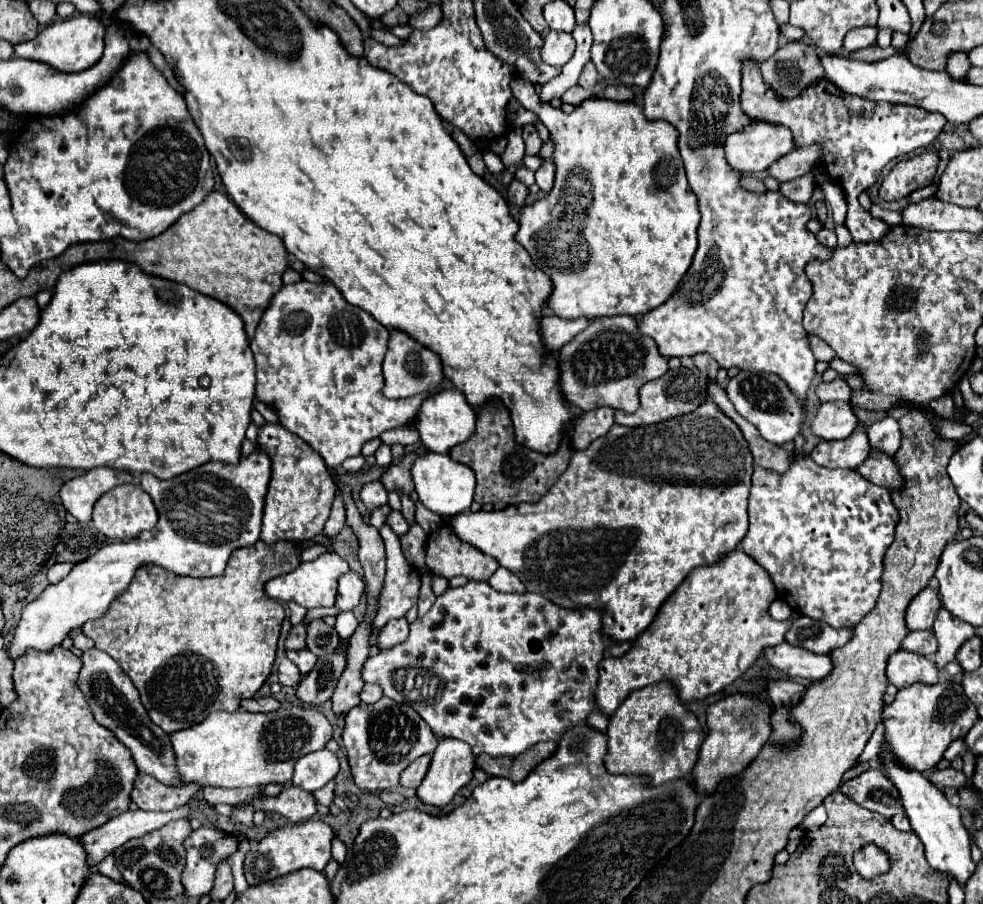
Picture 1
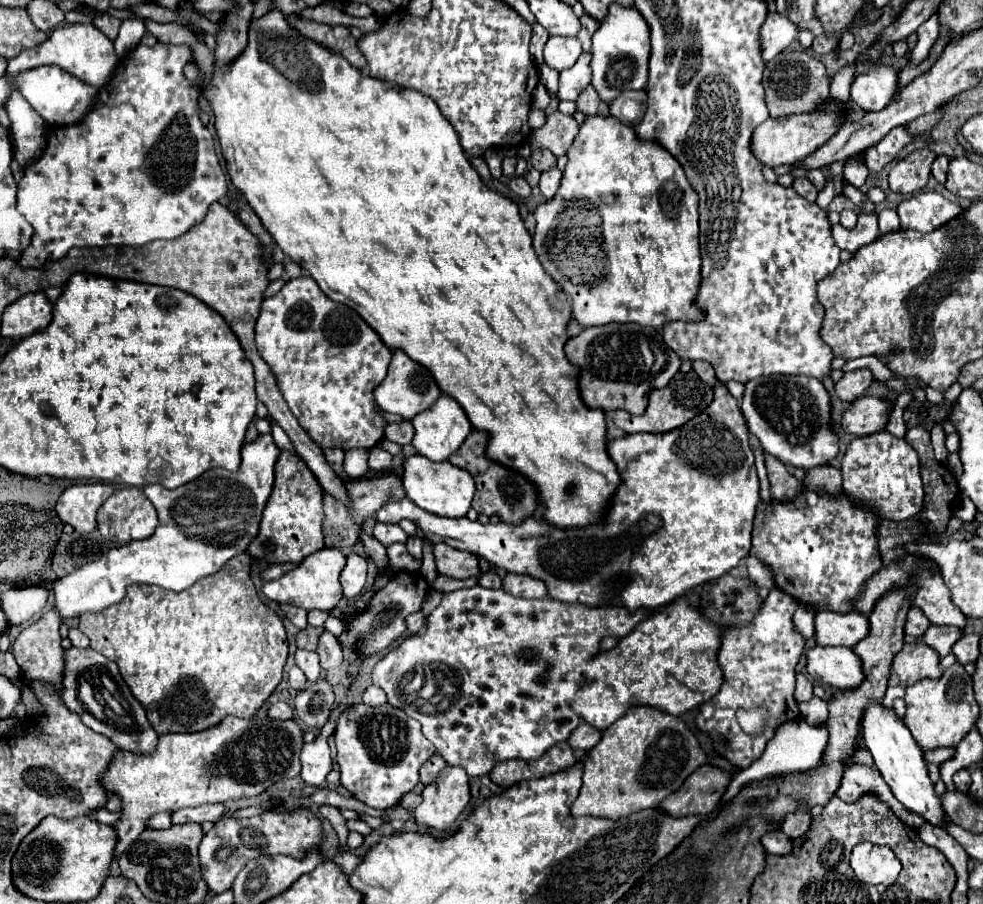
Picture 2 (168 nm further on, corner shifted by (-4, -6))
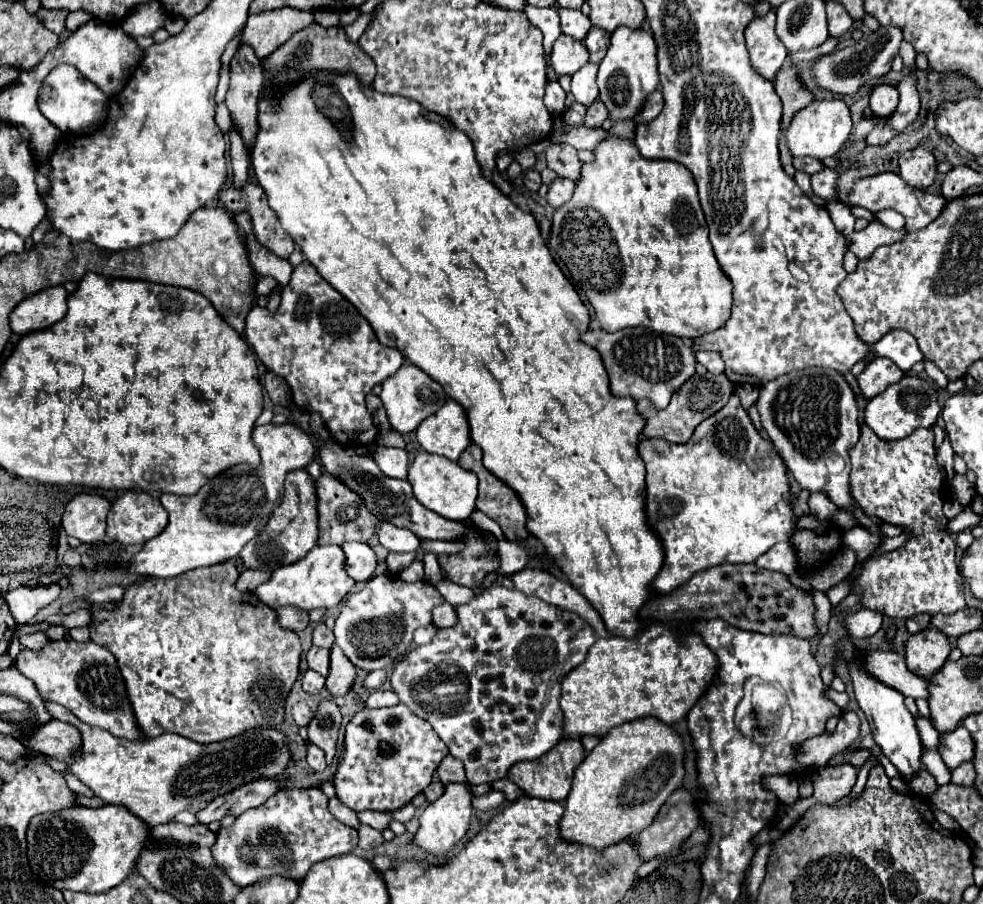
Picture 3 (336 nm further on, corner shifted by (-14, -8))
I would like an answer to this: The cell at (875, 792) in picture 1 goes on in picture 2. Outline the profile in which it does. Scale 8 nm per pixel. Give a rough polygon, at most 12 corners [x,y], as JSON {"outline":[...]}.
{"outline":[[867,765],[845,767],[837,797],[855,803],[861,795],[877,795],[907,825],[919,815],[909,813],[881,773]]}

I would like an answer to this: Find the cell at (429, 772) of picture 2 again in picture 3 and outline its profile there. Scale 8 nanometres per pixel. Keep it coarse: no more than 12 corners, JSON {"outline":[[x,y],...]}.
{"outline":[[451,755],[437,773],[443,785],[465,783],[463,763]]}

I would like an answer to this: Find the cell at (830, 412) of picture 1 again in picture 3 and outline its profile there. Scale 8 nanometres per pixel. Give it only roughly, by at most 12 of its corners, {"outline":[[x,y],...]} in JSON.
{"outline":[[915,375],[873,397],[865,423],[887,441],[933,427],[937,387]]}

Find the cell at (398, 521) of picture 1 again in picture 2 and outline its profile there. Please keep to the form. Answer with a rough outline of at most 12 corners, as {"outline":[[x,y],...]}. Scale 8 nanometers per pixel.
{"outline":[[377,523],[373,537],[385,547],[405,543],[407,533],[399,525]]}

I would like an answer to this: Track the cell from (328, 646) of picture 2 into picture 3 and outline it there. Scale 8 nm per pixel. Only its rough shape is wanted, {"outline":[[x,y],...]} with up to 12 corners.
{"outline":[[337,645],[325,689],[333,699],[347,695],[355,683],[355,665]]}

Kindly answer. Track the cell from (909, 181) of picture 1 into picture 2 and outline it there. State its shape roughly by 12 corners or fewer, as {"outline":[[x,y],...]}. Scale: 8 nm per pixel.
{"outline":[[921,149],[889,173],[889,189],[913,195],[929,181],[935,157]]}

